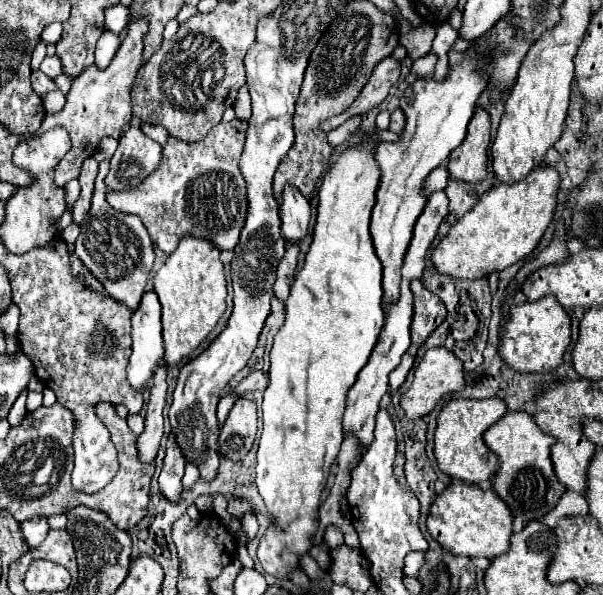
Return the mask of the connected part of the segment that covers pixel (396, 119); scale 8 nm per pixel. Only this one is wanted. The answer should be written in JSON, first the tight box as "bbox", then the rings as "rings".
{"bbox":[390,109,406,135],"rings":[[[396,109],[392,113],[392,119],[390,119],[390,131],[394,131],[394,133],[400,135],[404,131],[404,127],[406,127],[406,115],[404,115],[402,109]]]}

